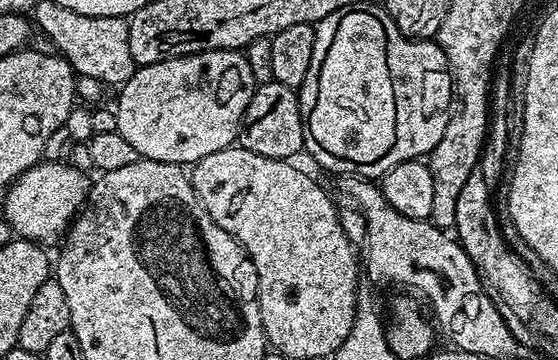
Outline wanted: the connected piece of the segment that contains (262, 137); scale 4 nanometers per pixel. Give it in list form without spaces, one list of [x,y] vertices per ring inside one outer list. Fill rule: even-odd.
[[[273,80],[259,82],[252,92],[244,117],[240,120],[238,141],[243,148],[254,151],[254,155],[275,161],[296,159],[299,153],[303,154],[304,124],[297,90],[286,87],[286,83]]]

